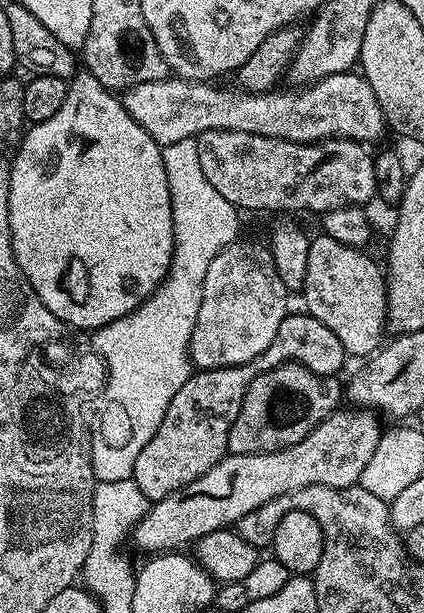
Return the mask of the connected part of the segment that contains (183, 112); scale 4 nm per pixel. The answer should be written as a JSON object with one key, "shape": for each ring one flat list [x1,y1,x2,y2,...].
{"shape":[[359,72,329,75,304,85,294,94,276,88,265,94,250,94,240,88,226,90,223,84,190,82,188,78,168,76,122,91,123,107,153,136,160,147,177,144,177,140,198,139,206,130,253,132,290,142,321,142,324,138,351,138,372,144,388,129,381,104,373,96,366,78]]}

